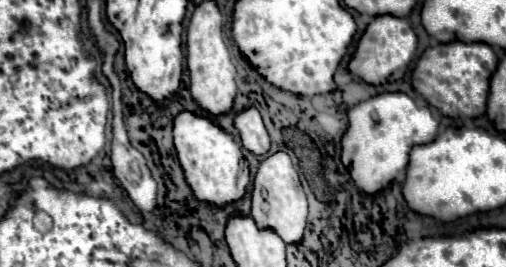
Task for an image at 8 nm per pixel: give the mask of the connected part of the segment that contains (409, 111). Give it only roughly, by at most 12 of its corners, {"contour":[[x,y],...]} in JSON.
{"contour":[[384,92],[348,110],[342,164],[366,194],[436,138],[428,106]]}

